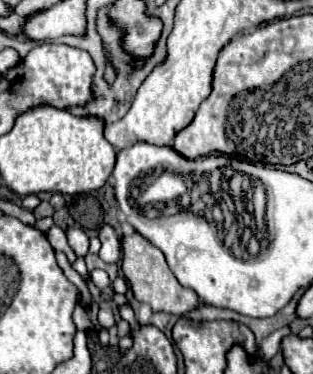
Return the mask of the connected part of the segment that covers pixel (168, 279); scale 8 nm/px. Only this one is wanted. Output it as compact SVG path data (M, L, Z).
M139 233L135 235L127 235L123 237L123 275L129 281L129 287L133 291L133 295L137 297L137 301L151 305L151 309L157 311L165 311L165 313L173 313L173 315L183 315L187 311L193 311L201 305L199 297L195 295L195 291L185 289L175 275L171 273L171 269L165 263L163 253L151 245L145 237L141 237Z

